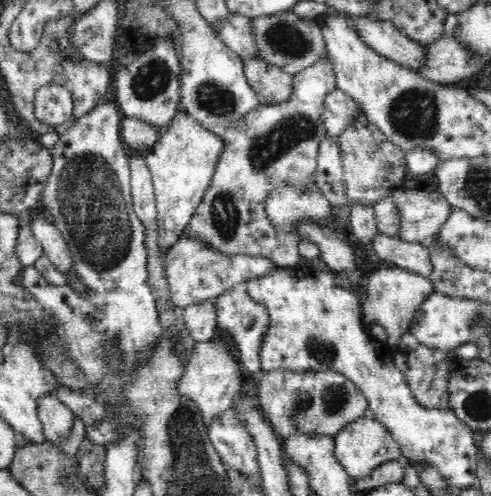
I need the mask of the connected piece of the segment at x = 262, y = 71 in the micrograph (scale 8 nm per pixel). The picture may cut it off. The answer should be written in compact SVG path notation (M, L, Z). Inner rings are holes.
M242 58L243 69L262 105L278 104L290 98L294 76L262 58Z

